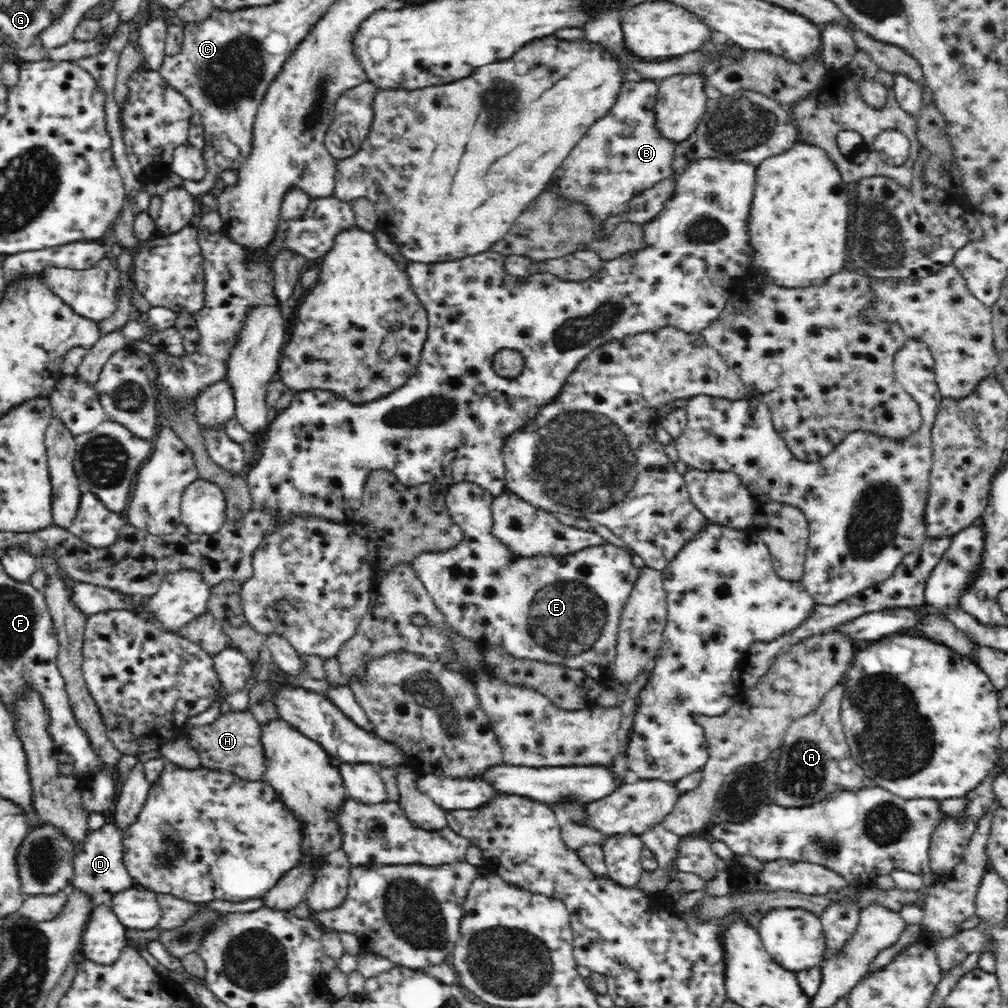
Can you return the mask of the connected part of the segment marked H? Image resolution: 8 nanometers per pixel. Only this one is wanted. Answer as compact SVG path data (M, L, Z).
M249 708L226 712L208 724L194 725L186 729L186 737L191 747L200 754L202 764L206 764L209 769L228 771L250 782L264 780L266 755L261 740L261 724Z

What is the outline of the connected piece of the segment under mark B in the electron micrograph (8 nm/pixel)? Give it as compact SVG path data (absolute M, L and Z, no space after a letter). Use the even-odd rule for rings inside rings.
M624 81L620 92L615 97L611 107L588 128L586 134L572 147L562 166L557 168L550 182L558 188L555 192L566 196L569 200L582 201L586 209L596 215L600 222L606 217L625 211L630 200L646 188L652 188L657 182L674 176L672 164L676 158L677 144L674 139L662 136L656 115L656 100L658 86L654 81L631 82Z

